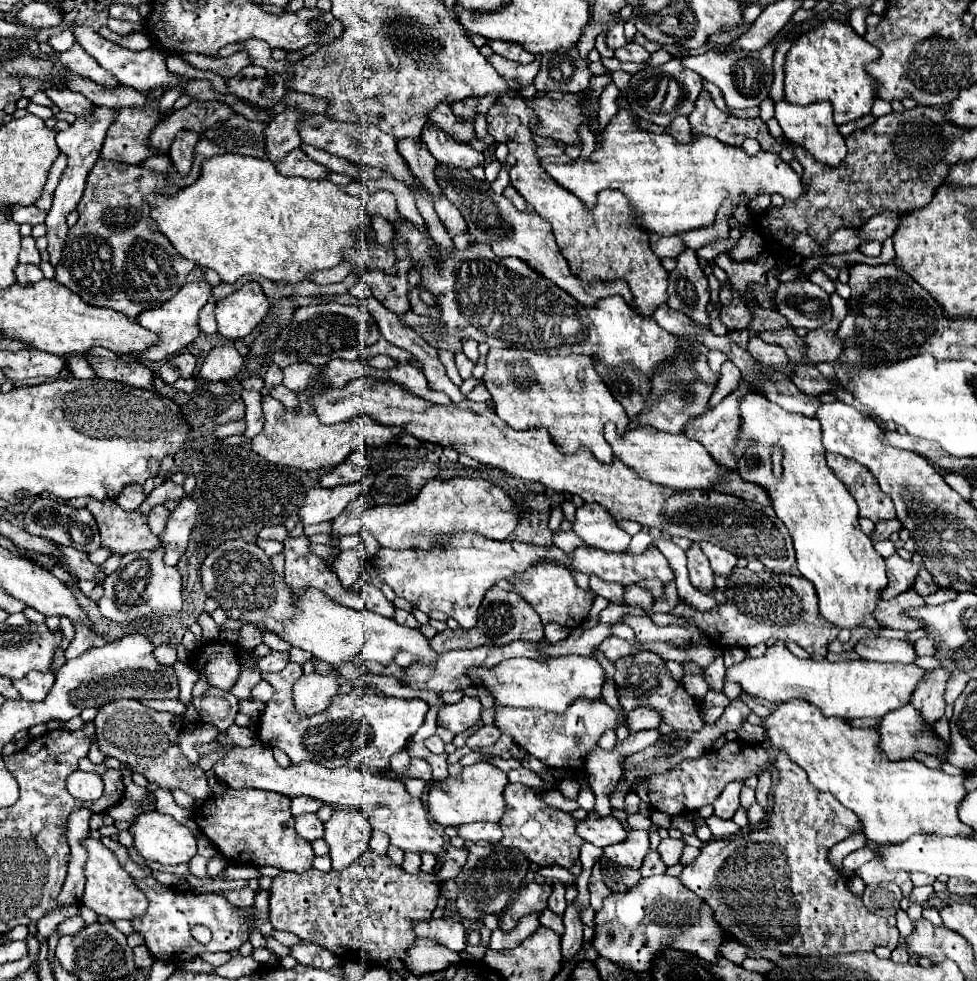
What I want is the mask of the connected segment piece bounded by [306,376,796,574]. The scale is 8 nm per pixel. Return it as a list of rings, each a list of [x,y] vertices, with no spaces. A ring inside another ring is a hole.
[[[358,376],[344,388],[326,386],[314,378],[308,384],[306,394],[322,424],[338,424],[354,416],[370,416],[378,424],[398,426],[416,440],[434,442],[442,448],[456,450],[458,454],[468,454],[480,464],[504,470],[514,478],[540,482],[556,492],[576,494],[584,502],[598,502],[608,508],[616,520],[634,520],[642,526],[664,530],[670,536],[682,536],[692,542],[706,540],[718,548],[734,552],[738,558],[756,558],[774,574],[794,570],[796,560],[790,534],[770,506],[760,508],[756,502],[746,502],[714,490],[672,490],[660,484],[650,484],[618,460],[612,460],[610,464],[594,460],[594,454],[588,448],[564,454],[546,428],[514,430],[496,416],[494,406],[488,402],[464,400],[458,404],[434,404],[406,392],[406,388],[394,380],[378,378],[372,382],[372,376]],[[720,496],[726,496],[722,510]]]

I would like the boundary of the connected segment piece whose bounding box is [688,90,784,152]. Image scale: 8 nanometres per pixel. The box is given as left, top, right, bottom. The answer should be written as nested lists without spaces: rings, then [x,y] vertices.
[[[708,90],[700,92],[696,108],[688,118],[694,136],[712,136],[726,146],[742,146],[742,140],[754,138],[760,142],[762,150],[780,152],[784,148],[784,142],[774,140],[768,132],[766,122],[762,122],[760,118],[742,120],[736,116],[726,116],[722,110],[718,110]]]

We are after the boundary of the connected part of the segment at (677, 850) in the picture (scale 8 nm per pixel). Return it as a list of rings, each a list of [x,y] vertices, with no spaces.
[[[664,838],[664,840],[658,844],[656,852],[660,854],[660,860],[662,860],[666,866],[674,866],[674,864],[678,864],[678,860],[680,860],[682,848],[684,848],[684,842],[682,842],[682,840]]]

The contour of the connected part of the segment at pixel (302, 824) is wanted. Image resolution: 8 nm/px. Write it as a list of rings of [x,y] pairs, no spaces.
[[[304,814],[304,816],[294,816],[294,830],[300,838],[312,842],[322,838],[322,822],[316,818],[316,814]]]

